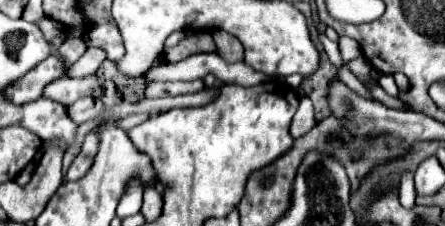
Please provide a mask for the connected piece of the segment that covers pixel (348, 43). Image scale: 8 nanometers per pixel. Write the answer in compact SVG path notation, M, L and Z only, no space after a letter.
M339 38L339 52L341 52L341 60L343 64L349 64L351 60L361 56L361 48L357 42L353 42L351 38Z

